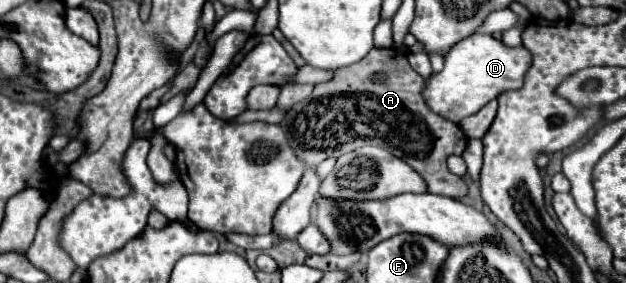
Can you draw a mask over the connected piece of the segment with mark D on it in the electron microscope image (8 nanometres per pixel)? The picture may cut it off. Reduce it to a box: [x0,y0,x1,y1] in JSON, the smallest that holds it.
[424,33,532,123]

